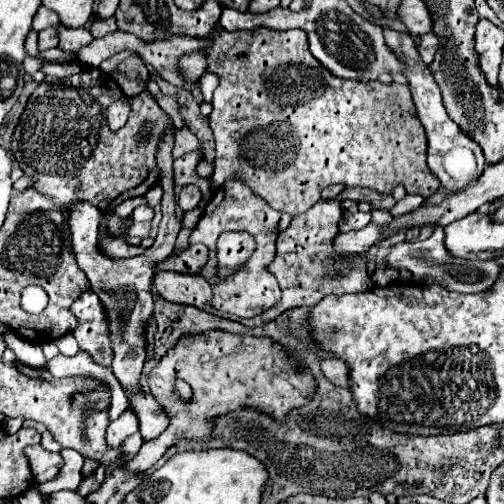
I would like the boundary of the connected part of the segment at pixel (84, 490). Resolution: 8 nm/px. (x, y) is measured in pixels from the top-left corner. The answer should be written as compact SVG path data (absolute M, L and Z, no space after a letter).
M90 472L88 476L84 476L82 478L82 482L80 482L80 486L78 486L78 494L82 496L82 498L86 498L90 492L94 492L96 488L98 488L100 484L98 484L98 480L96 480L96 476L94 476L94 472Z

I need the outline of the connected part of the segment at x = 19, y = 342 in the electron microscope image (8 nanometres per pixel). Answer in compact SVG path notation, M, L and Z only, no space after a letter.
M16 332L4 334L4 340L6 340L6 346L16 354L16 360L18 360L18 362L28 364L28 366L32 366L32 368L46 366L46 360L44 360L44 354L42 354L42 348L40 348L38 342L24 340L24 338L18 336Z

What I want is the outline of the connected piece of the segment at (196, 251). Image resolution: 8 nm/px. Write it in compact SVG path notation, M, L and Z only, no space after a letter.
M190 244L188 250L172 254L172 270L176 272L198 274L204 262L208 262L208 248L204 248L204 244Z

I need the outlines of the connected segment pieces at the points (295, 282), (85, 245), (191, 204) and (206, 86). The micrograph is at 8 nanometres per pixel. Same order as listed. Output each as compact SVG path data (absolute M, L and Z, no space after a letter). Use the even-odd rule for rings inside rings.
M320 202L314 204L308 212L296 216L286 232L280 232L278 236L278 252L272 264L268 266L268 272L278 280L282 298L278 304L274 304L270 310L262 312L254 318L240 318L248 328L262 326L266 322L276 320L284 310L296 308L296 306L316 306L324 296L328 294L348 294L348 292L364 292L366 288L372 288L372 280L368 276L366 262L356 253L339 251L334 248L334 230L338 232L338 220L342 216L342 210L320 210ZM348 260L352 269L348 274L339 274L338 269L342 263Z
M166 130L160 150L158 150L158 168L162 172L160 184L164 188L164 198L162 198L162 222L160 230L156 236L156 242L152 248L146 250L142 256L134 258L124 258L124 260L112 260L110 256L104 256L100 252L100 236L98 236L98 222L100 222L100 210L96 210L88 202L78 202L74 210L68 210L68 220L70 220L70 230L72 230L72 248L78 260L78 266L84 270L84 274L90 280L92 292L100 296L100 302L104 304L104 314L108 320L108 328L112 328L112 350L114 350L114 360L112 360L112 370L122 388L128 392L140 390L140 374L142 366L146 360L146 350L148 346L144 344L144 324L148 324L148 316L152 316L154 308L154 296L152 296L152 276L154 276L154 262L160 262L168 258L174 250L176 236L182 228L181 220L178 221L174 208L174 178L172 178L172 146L174 146L174 136L170 130Z
M196 184L184 186L184 188L180 190L180 194L178 194L178 206L180 206L184 212L194 210L200 200L202 200L202 192L200 192L200 188L198 188Z
M206 74L200 82L202 82L202 86L200 86L202 96L204 96L206 102L210 102L210 100L212 100L212 92L214 92L214 88L218 86L218 78L216 78L214 74Z

